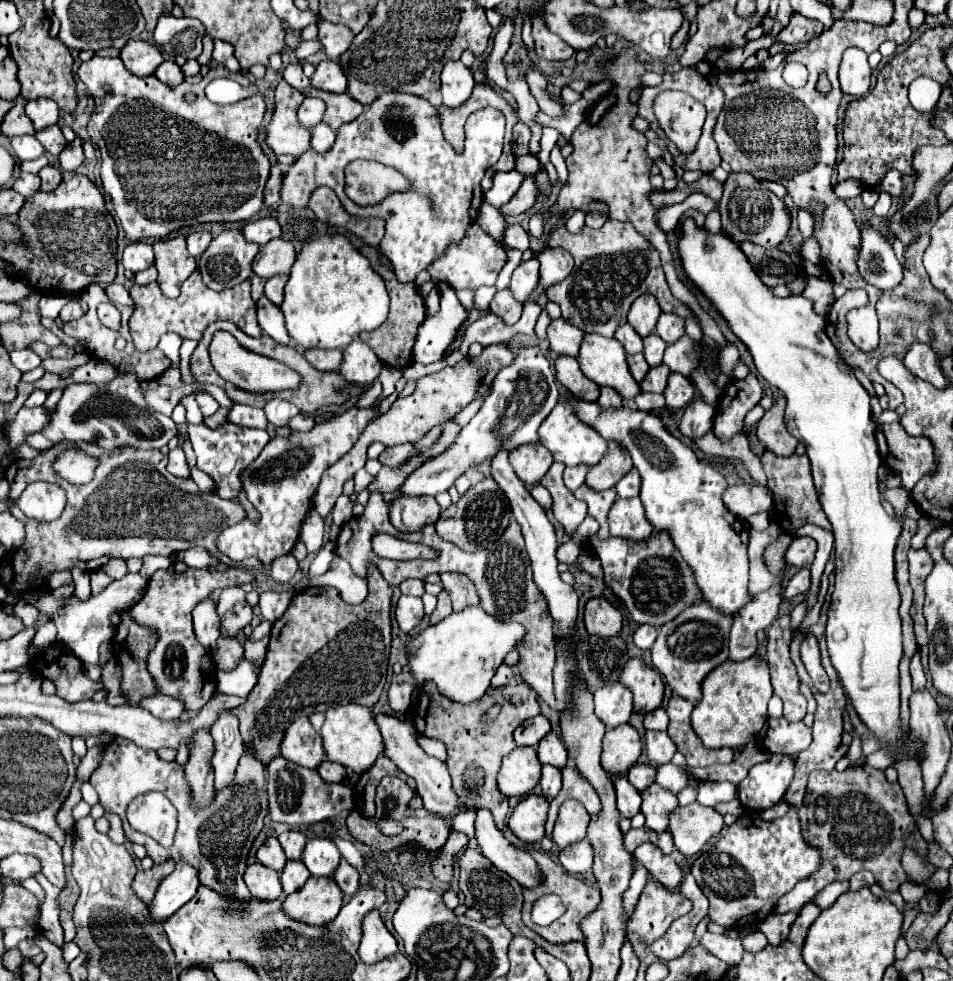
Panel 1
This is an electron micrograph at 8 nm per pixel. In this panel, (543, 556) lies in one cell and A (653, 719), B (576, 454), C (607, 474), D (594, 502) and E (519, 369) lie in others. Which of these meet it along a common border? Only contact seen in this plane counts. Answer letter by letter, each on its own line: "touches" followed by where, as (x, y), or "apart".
A: apart
B: apart
C: apart
D: apart
E: touches (497, 454)

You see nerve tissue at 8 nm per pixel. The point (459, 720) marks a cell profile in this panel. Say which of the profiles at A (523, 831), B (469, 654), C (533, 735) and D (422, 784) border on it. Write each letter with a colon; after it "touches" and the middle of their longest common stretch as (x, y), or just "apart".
A: touches (506, 819)
B: touches (451, 699)
C: touches (520, 725)
D: touches (456, 791)

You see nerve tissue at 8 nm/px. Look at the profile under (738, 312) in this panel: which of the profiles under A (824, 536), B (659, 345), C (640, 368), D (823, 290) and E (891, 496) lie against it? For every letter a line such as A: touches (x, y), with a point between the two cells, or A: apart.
A: touches (834, 539)
B: apart
C: apart
D: touches (813, 305)
E: touches (905, 507)

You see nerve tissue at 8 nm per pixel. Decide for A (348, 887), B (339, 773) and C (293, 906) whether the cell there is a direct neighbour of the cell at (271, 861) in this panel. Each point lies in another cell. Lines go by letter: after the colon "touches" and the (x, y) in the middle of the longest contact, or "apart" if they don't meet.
A: apart
B: apart
C: apart

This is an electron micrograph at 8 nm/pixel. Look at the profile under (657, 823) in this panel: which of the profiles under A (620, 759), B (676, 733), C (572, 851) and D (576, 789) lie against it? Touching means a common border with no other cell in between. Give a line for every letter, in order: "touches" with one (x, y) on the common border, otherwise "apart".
A: apart
B: apart
C: apart
D: apart

